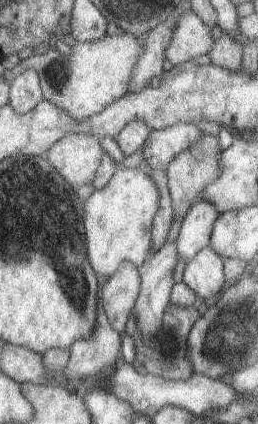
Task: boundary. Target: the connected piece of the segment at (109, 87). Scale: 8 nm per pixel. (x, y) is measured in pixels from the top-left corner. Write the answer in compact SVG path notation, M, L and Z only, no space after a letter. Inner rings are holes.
M109 35L101 41L75 41L73 53L67 55L51 45L45 55L35 55L23 61L23 67L33 67L43 77L47 101L61 105L77 119L89 119L105 113L113 103L129 95L133 89L133 69L143 53L143 37L135 35Z

